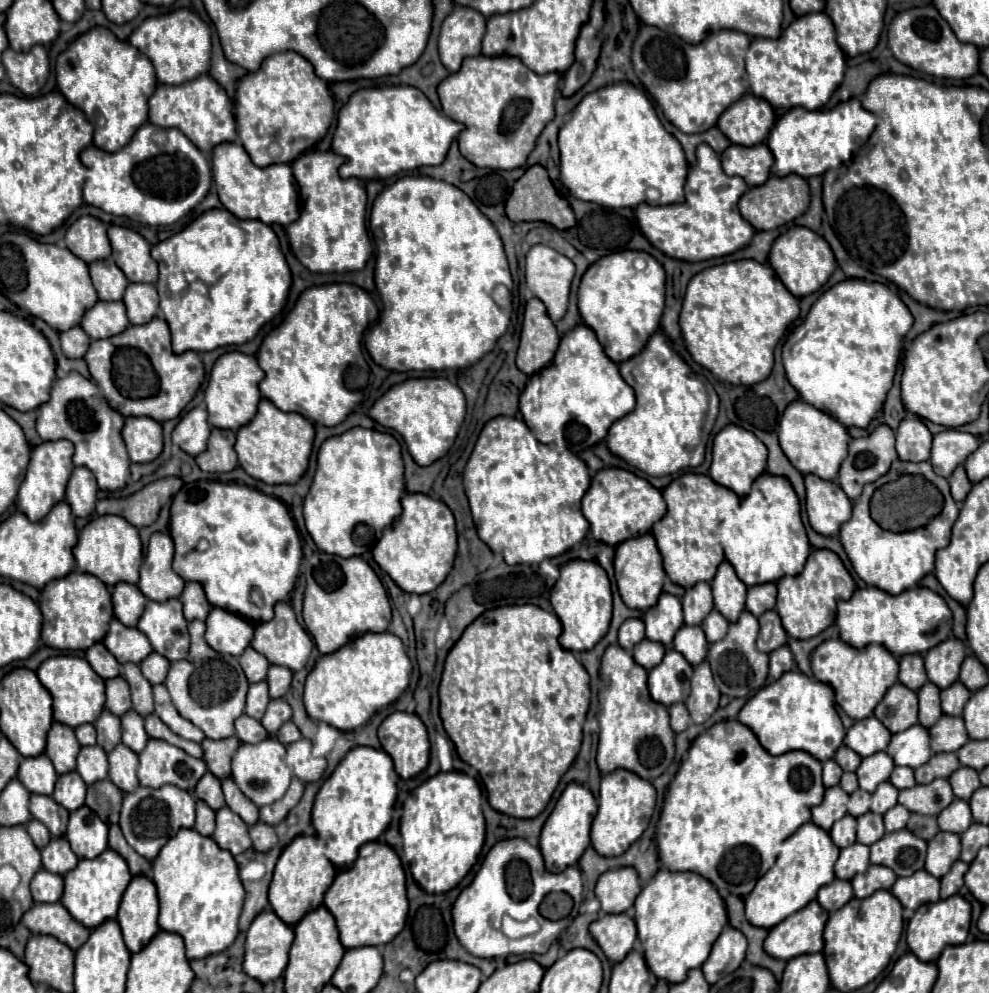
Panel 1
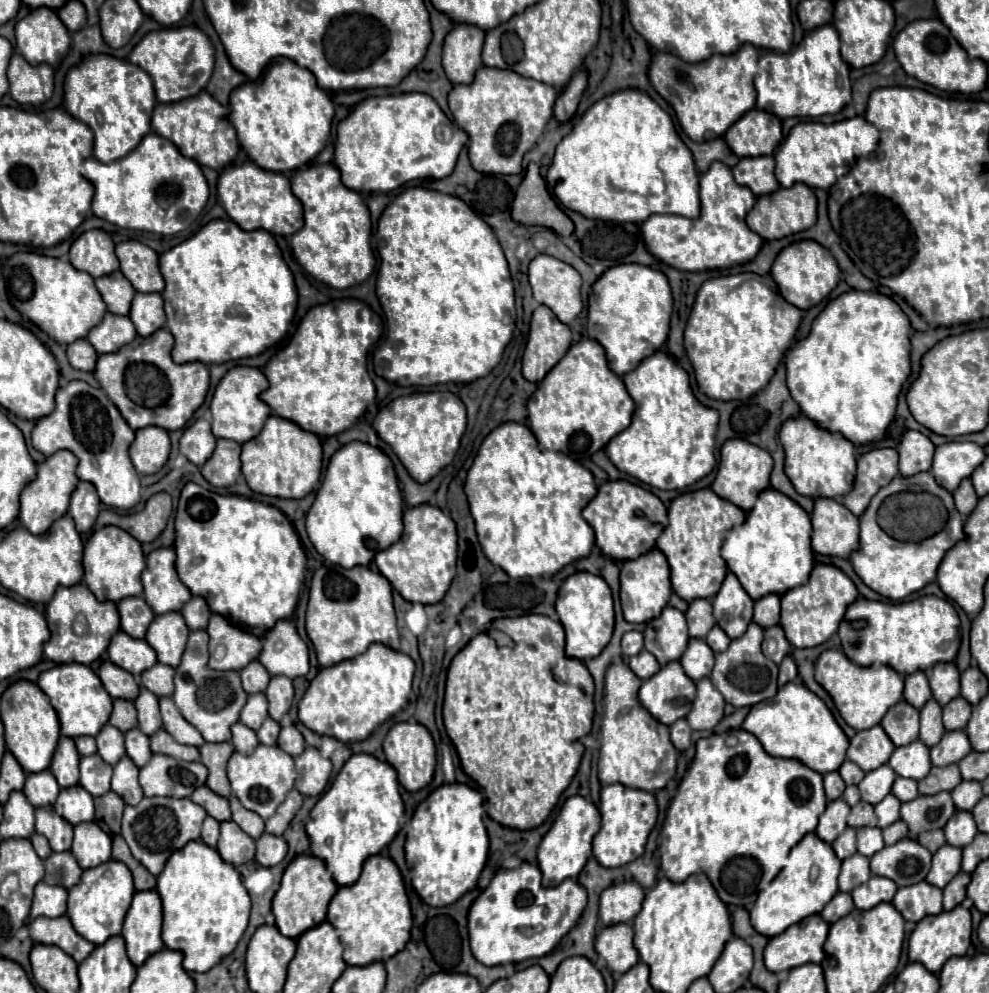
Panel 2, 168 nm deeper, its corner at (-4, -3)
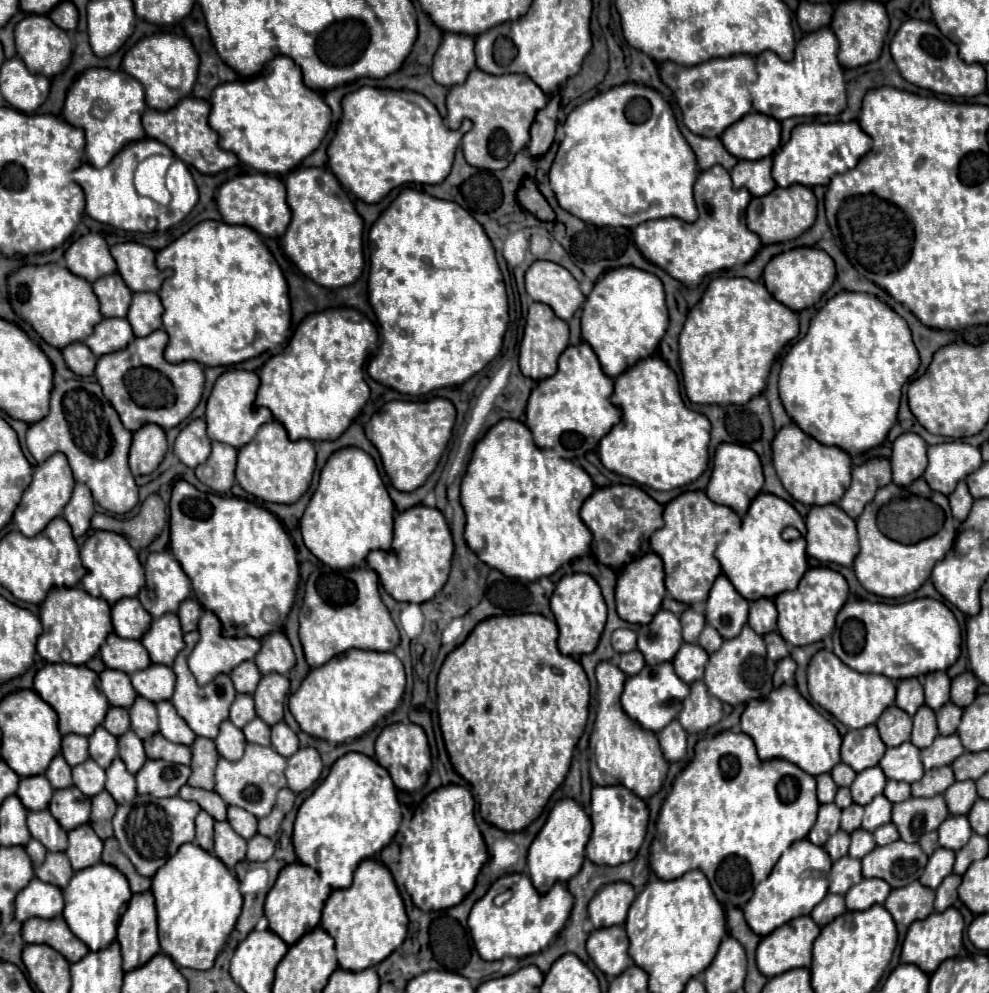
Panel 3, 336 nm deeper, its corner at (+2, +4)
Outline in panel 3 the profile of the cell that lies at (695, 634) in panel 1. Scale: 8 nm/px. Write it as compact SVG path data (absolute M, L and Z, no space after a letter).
M684 642L672 660L676 674L688 684L692 684L692 680L700 680L704 676L706 662L708 662L708 652L702 646L690 644L690 642Z

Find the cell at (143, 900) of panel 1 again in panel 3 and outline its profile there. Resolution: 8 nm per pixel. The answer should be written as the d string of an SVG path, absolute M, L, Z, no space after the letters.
M140 892L130 898L126 912L122 914L116 940L122 946L122 968L126 972L138 968L140 964L146 964L160 952L152 892Z

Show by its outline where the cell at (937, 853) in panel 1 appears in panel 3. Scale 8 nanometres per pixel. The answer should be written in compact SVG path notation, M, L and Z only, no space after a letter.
M936 848L936 852L928 858L928 864L926 864L926 870L924 874L920 876L920 882L928 888L938 888L940 882L944 880L944 876L948 876L952 872L952 866L954 866L954 852L948 850L948 848Z

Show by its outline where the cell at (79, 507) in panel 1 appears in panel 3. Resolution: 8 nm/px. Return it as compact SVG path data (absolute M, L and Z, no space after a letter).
M76 484L70 502L64 506L64 518L72 526L74 536L82 536L90 528L90 518L94 514L94 500L86 484Z

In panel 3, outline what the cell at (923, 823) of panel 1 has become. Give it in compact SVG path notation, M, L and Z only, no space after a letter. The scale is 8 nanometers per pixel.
M926 832L920 840L918 840L918 844L924 848L924 852L930 856L936 848L938 848L938 836L936 836L936 832Z

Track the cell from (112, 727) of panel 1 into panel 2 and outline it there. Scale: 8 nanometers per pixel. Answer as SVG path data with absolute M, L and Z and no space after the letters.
M112 725L102 727L102 731L96 735L96 743L98 743L98 755L110 765L116 765L126 753L124 733Z

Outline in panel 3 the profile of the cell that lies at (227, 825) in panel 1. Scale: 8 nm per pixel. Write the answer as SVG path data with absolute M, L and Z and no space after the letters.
M224 822L214 824L214 850L212 850L226 868L234 868L238 862L246 858L246 840L232 830L232 826Z

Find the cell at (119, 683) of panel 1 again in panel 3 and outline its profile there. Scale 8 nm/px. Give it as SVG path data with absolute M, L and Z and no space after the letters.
M112 706L104 718L104 728L108 728L108 732L112 732L114 736L122 736L130 728L128 710Z

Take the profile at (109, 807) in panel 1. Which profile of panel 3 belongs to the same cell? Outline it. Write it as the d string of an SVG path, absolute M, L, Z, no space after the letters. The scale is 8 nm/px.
M102 790L100 794L92 796L92 816L90 816L90 824L94 828L94 832L106 840L112 836L112 816L116 812L116 802L114 798Z

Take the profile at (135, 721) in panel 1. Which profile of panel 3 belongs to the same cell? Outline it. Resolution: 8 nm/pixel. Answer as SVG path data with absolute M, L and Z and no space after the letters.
M128 730L126 734L122 734L122 736L118 738L118 748L120 748L120 758L124 760L126 768L128 768L132 774L136 774L136 772L142 768L144 760L148 758L146 752L144 752L142 740L140 740L132 730Z

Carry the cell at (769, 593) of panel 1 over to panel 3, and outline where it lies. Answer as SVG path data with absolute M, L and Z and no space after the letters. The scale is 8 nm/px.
M760 598L750 602L750 614L748 614L748 624L752 630L760 636L774 632L776 630L776 606L772 598Z

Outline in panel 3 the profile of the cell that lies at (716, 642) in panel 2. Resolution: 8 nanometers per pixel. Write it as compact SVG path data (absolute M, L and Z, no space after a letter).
M706 624L704 632L702 632L700 638L698 638L698 644L700 644L706 652L714 652L716 648L720 648L720 644L722 644L722 636L716 632L716 628L712 628L710 624Z

